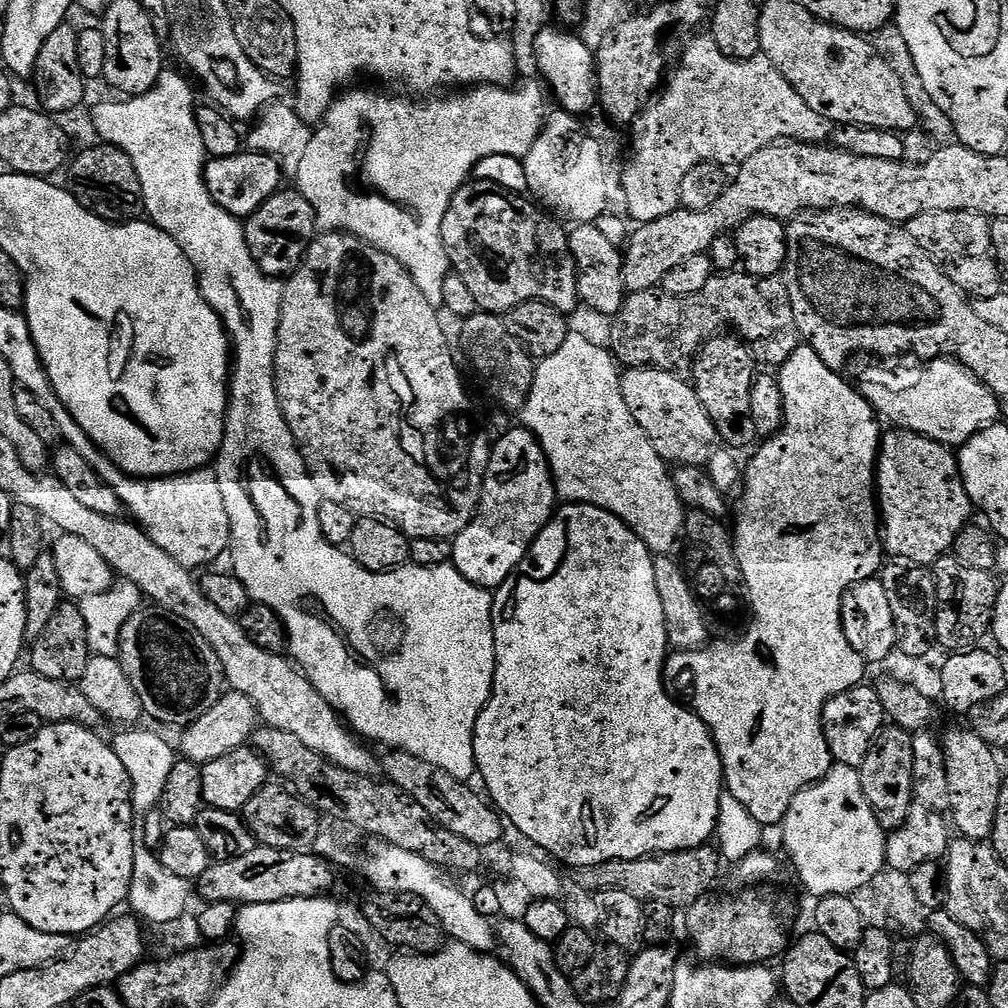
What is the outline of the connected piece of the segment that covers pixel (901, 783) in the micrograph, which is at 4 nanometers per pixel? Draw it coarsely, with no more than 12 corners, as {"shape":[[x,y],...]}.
{"shape":[[885,727],[859,770],[885,833],[914,807],[914,746]]}

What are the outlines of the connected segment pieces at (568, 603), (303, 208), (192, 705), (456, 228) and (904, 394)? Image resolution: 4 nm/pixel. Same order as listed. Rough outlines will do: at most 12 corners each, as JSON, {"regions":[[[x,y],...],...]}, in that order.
{"regions":[[[565,503],[495,621],[501,817],[572,870],[707,845],[652,551]],[[275,192],[244,233],[267,276],[291,277],[318,236],[314,206]],[[137,614],[118,659],[145,713],[183,730],[226,691],[190,622]],[[461,190],[442,222],[477,309],[572,314],[564,224],[523,195]],[[963,364],[872,366],[858,390],[883,421],[963,446],[1002,413]]]}

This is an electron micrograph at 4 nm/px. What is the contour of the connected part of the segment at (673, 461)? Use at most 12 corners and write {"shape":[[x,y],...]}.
{"shape":[[630,368],[620,385],[665,462],[704,468],[721,438],[677,373]]}

